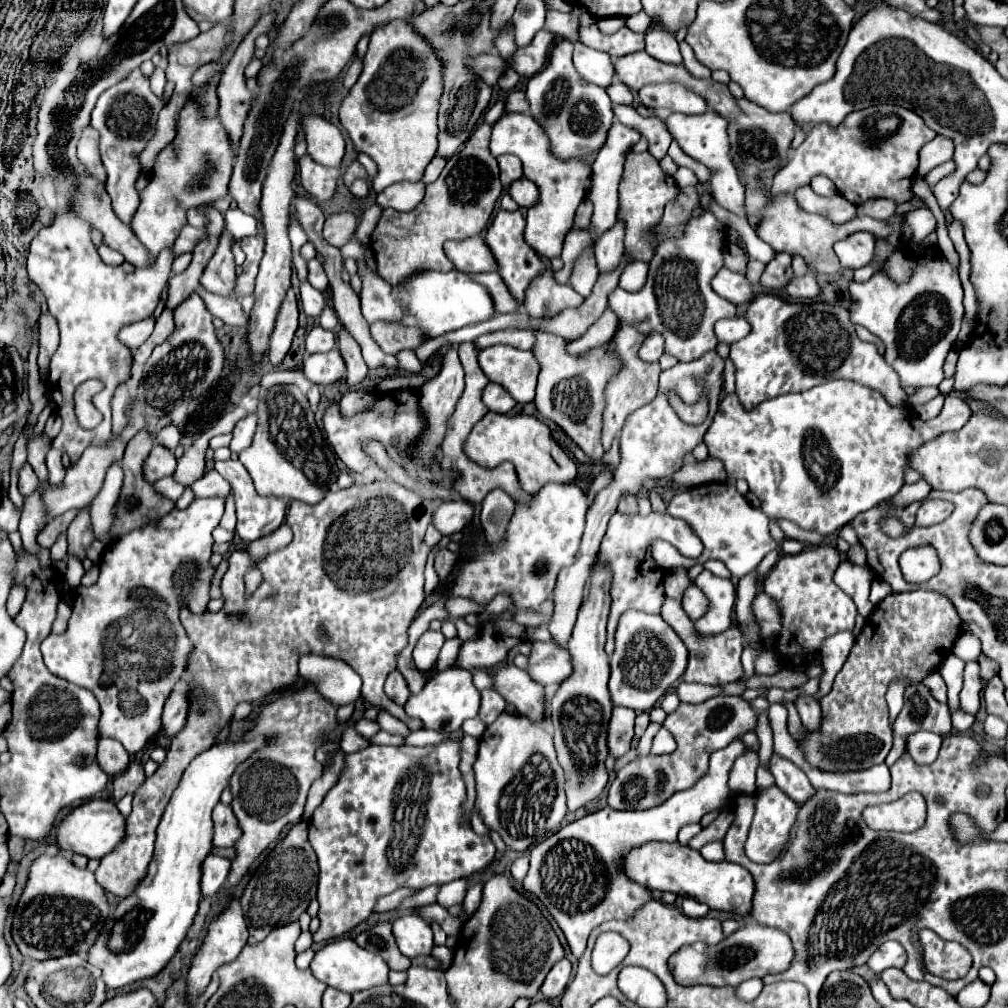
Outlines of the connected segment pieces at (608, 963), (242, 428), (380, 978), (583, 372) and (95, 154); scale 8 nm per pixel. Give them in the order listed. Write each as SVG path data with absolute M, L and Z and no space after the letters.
M619 933L611 935L611 943L606 941L605 935L601 935L601 938L599 937L595 944L596 948L592 955L592 967L595 973L605 975L611 969L615 969L627 957L627 953L623 953L623 937Z
M247 415L247 417L243 417L243 419L239 419L237 423L235 423L235 427L233 427L233 439L231 439L231 451L235 451L235 453L239 453L239 451L243 451L243 449L247 449L249 445L251 445L251 441L253 441L253 433L255 433L255 415Z
M339 939L339 941L327 943L321 951L315 953L315 957L311 961L311 973L319 981L323 981L325 985L329 985L333 989L339 989L339 991L345 991L345 993L357 993L357 991L371 989L375 985L387 983L389 967L379 955L361 949L355 941Z
M535 331L537 343L535 343L535 357L541 363L539 383L537 383L537 395L535 405L539 413L551 421L555 421L583 451L589 459L601 459L605 455L601 447L601 413L605 407L603 389L607 381L619 371L621 363L611 355L613 347L611 343L591 349L585 353L585 359L579 359L575 355L565 353L565 339L559 335L547 333L547 331Z
M87 127L85 131L83 131L83 137L81 137L81 141L79 141L79 145L77 145L77 155L79 155L79 159L87 165L87 169L97 177L97 179L101 179L101 181L105 181L105 169L103 169L103 165L101 165L101 157L99 157L99 133L97 131L93 131L91 127Z

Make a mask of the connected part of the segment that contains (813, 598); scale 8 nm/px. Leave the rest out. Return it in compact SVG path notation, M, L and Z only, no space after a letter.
M815 545L803 549L797 555L783 555L771 573L763 579L761 591L777 601L781 611L781 633L775 643L777 655L783 663L789 663L789 657L817 655L827 637L853 629L857 607L849 595L845 595L833 581L835 569L841 563L841 555L831 545Z

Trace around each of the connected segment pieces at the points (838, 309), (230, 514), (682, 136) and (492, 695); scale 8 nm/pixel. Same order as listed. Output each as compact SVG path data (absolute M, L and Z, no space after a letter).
M759 295L749 303L745 319L751 331L731 345L729 357L735 365L735 393L747 411L783 393L805 391L833 379L849 379L871 387L893 407L909 405L909 395L901 389L897 373L885 363L873 343L863 343L857 337L843 305L789 303L775 295Z
M229 495L229 499L225 501L225 515L219 523L221 527L225 527L227 531L233 531L235 529L235 503L233 503L233 497Z
M705 111L701 115L683 115L683 113L673 113L667 117L667 127L671 129L671 133L675 135L679 147L683 147L683 151L687 151L689 157L697 159L699 163L707 165L711 171L711 193L715 197L715 201L725 207L727 211L735 213L737 217L747 219L745 213L745 187L739 181L737 169L731 163L731 155L729 155L729 139L727 139L727 121L721 115L715 115L715 111Z
M485 689L481 694L481 710L479 716L483 719L485 725L491 725L503 713L503 709L505 709L507 703L505 703L505 699L497 691L492 689Z

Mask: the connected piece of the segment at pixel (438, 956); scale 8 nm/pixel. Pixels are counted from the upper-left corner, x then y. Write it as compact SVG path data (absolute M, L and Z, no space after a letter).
M446 945L435 946L431 956L440 962L441 970L446 971L451 965L453 952Z

